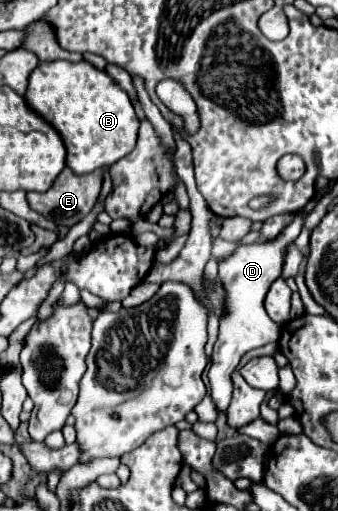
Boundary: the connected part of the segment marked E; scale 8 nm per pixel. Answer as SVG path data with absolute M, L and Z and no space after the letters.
M65 167L49 191L27 193L27 201L29 201L31 209L41 213L43 217L55 221L63 229L71 229L75 223L79 223L83 217L87 217L87 213L93 209L93 205L99 197L101 185L103 185L103 171L93 171L93 175L75 175L73 171L69 171L69 167Z

